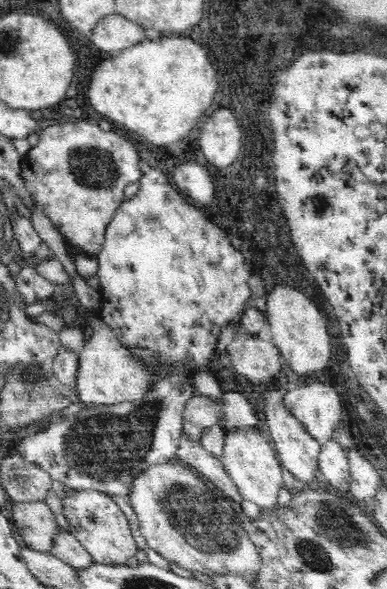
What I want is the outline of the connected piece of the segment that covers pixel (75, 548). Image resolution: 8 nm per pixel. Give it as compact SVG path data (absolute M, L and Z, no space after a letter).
M69 531L57 534L50 553L76 569L89 568L94 563L92 555L83 547L81 541Z

